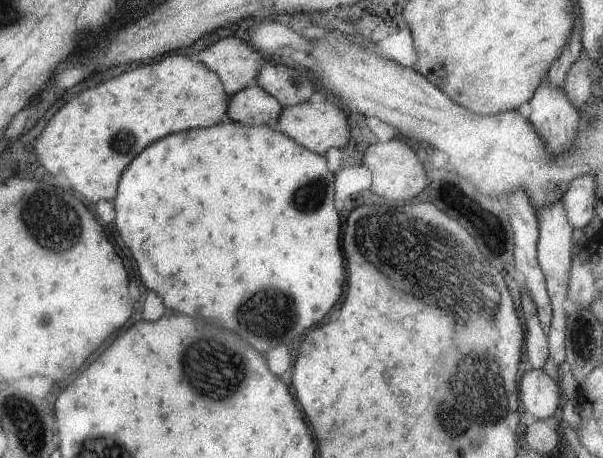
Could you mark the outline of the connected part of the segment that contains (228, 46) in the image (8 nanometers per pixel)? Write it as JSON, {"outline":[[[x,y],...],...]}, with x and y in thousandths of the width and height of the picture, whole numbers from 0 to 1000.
{"outline":[[[396,81],[363,85],[327,120],[343,151],[363,164],[376,207],[383,210],[421,181],[438,122]]]}

